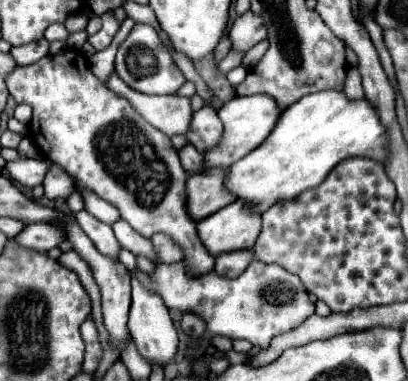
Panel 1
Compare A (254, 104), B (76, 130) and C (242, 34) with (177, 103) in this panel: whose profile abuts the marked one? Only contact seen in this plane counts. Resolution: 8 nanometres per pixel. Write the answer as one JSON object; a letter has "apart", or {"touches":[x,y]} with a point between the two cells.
{"A":"apart","B":{"touches":[137,111]},"C":"apart"}

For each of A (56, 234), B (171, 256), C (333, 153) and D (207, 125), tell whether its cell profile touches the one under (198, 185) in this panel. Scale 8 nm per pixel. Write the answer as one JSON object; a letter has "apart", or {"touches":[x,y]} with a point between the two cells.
{"A":"apart","B":"apart","C":{"touches":[225,186]},"D":"apart"}

